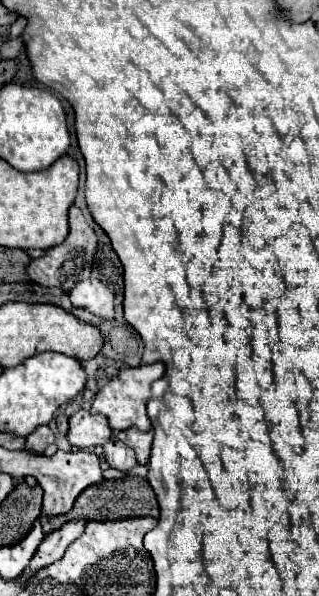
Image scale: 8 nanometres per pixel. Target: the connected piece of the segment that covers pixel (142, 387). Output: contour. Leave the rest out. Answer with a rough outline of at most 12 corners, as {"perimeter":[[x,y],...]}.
{"perimeter":[[163,363],[121,369],[91,413],[113,431],[151,429],[145,405]]}

